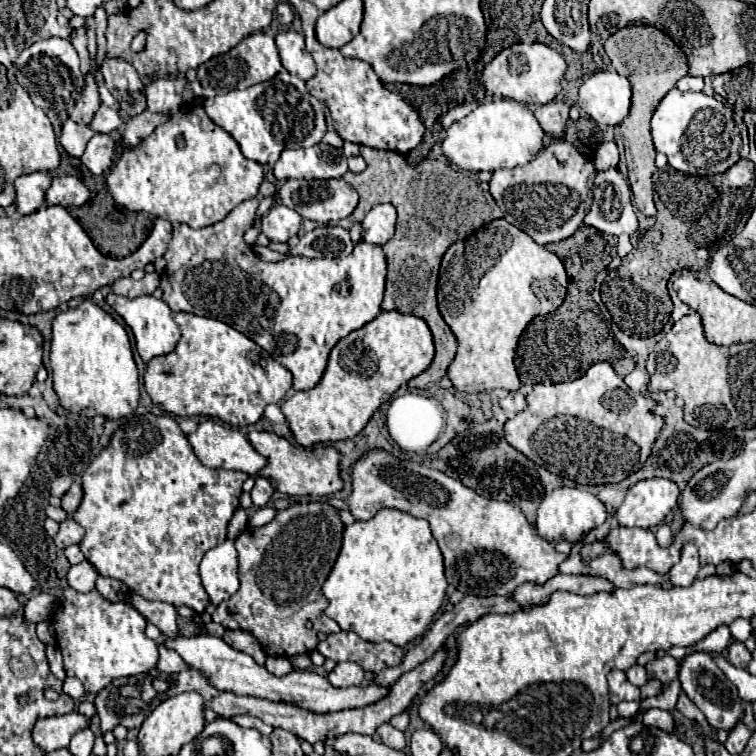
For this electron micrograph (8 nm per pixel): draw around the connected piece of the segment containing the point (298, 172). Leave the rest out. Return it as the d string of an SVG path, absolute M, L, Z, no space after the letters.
M326 143L308 149L284 149L274 165L276 179L334 179L346 171L344 153Z

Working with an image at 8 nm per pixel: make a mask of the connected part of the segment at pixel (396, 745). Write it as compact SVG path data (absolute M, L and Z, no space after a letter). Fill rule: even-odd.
M390 723L380 725L372 737L374 737L376 741L380 741L380 743L392 747L392 749L404 749L404 747L406 747L404 732L394 729Z

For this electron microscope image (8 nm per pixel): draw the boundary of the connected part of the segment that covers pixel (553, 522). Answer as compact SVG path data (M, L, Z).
M560 487L560 489L552 491L552 495L542 499L542 503L538 507L536 529L538 529L540 537L544 537L546 541L570 541L570 543L574 543L590 529L602 525L606 521L606 517L608 517L606 507L596 495L582 491L578 487Z

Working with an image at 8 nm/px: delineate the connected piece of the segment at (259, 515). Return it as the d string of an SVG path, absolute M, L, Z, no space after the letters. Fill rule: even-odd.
M260 507L252 517L250 517L250 525L252 527L262 527L266 523L270 523L276 517L276 509L274 507Z

